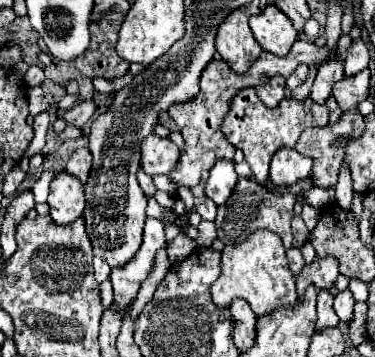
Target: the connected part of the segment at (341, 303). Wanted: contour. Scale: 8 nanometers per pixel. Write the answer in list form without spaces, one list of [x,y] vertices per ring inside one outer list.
[[[342,290],[334,298],[334,310],[340,320],[350,322],[352,320],[352,306],[354,306],[354,296],[350,290]]]

